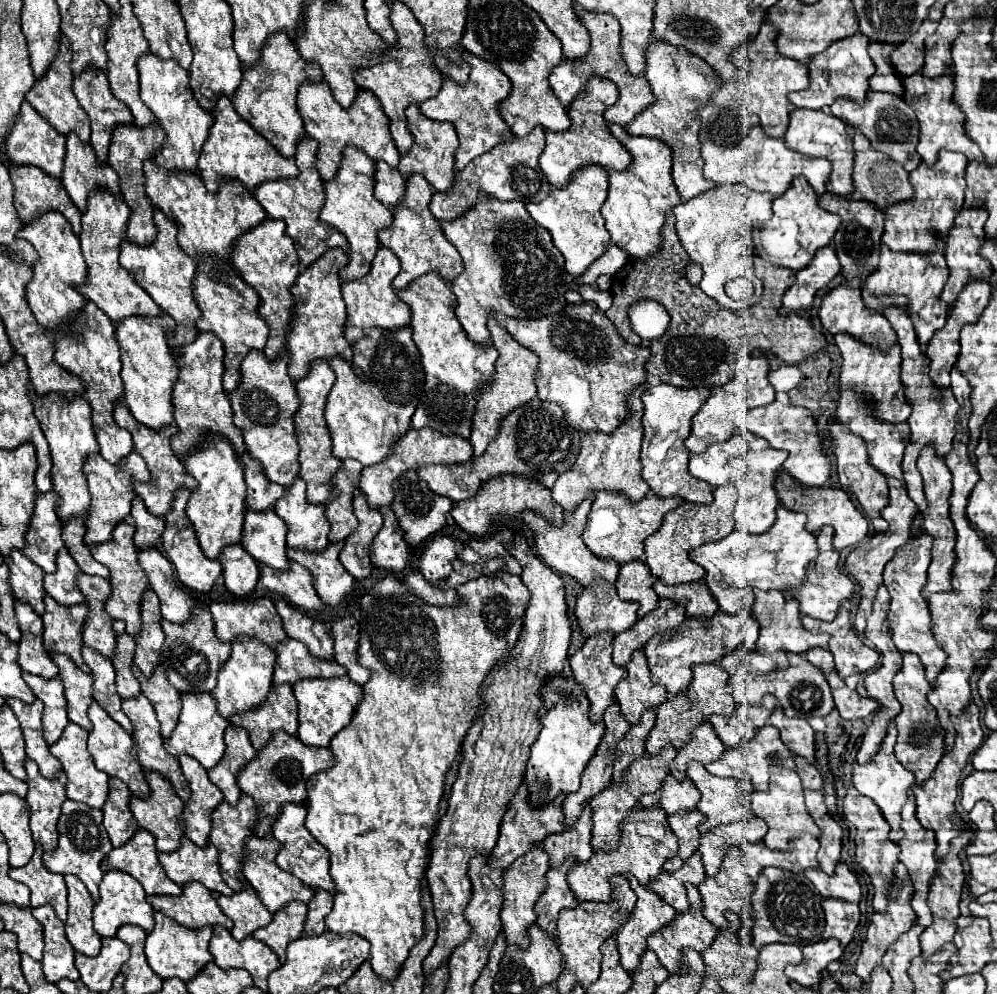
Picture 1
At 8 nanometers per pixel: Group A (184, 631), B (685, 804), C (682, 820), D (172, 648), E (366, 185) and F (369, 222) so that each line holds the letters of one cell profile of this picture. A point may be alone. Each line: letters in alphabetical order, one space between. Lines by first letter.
A D
B
C
E F

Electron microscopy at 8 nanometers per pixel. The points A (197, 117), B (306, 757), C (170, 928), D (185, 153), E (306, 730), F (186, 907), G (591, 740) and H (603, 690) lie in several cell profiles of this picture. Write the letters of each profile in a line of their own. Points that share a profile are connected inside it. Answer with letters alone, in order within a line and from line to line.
A D
B
C
E
F
G
H

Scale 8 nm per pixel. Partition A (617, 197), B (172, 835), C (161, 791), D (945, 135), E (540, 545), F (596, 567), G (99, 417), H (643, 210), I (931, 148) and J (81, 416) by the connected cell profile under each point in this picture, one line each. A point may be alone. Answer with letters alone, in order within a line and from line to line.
A H
B C
D I
E F
G
J

